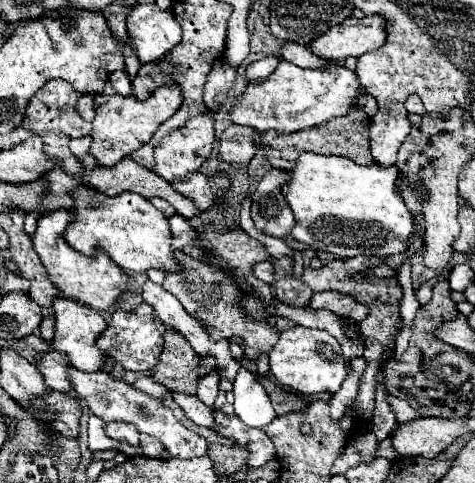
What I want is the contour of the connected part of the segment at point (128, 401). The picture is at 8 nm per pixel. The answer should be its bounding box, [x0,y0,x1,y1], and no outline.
[68,368,208,458]

